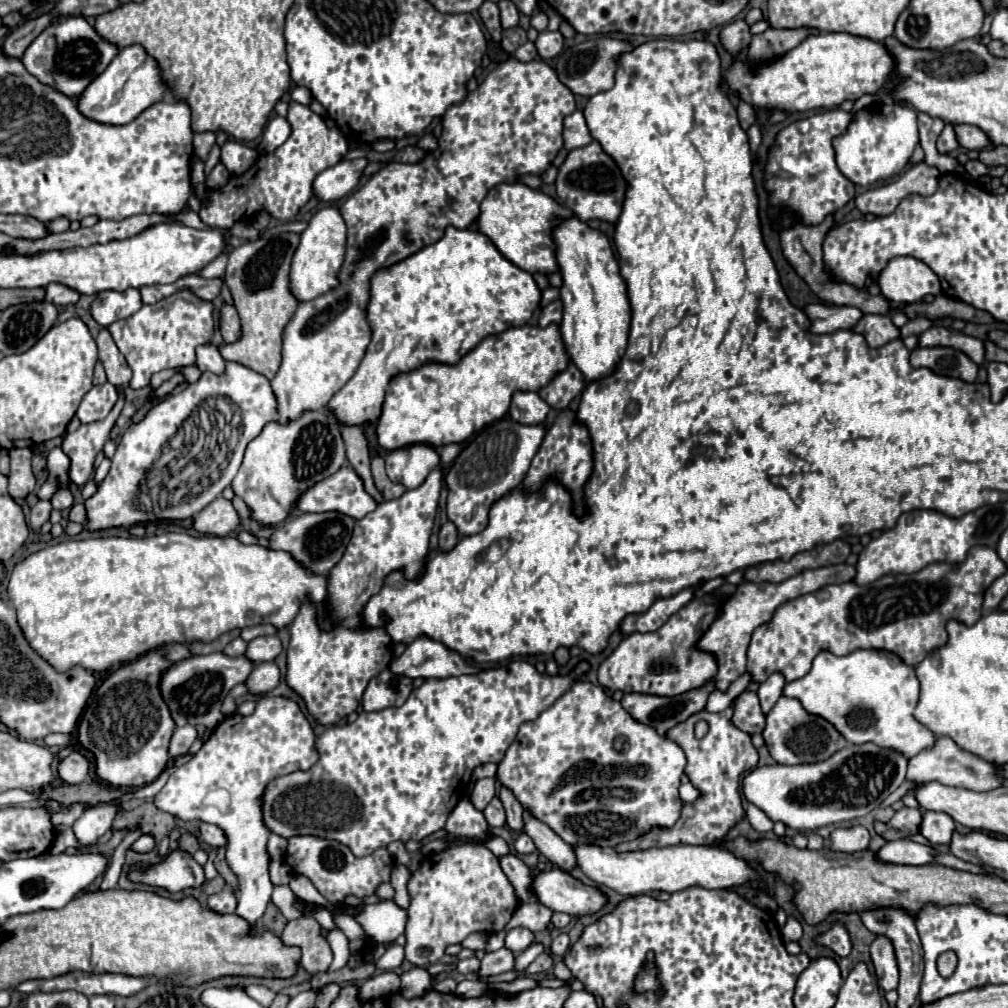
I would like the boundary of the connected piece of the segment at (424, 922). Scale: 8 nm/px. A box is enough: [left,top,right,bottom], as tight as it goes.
[406,845,518,967]

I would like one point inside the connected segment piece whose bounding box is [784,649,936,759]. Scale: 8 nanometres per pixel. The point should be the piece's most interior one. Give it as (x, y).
(871, 695)

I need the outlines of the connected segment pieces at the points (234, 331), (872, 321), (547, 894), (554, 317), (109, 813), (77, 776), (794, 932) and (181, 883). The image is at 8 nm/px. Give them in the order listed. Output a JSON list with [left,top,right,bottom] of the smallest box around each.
[[218,305,240,343],[852,315,900,347],[530,867,606,915],[538,299,562,327],[74,807,116,847],[58,753,88,785],[781,917,802,941],[128,847,206,893]]

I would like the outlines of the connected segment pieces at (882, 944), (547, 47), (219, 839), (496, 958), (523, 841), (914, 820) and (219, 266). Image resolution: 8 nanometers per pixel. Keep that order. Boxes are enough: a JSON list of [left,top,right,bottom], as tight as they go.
[[870,935,898,991],[534,31,564,59],[200,823,228,847],[478,947,514,975],[514,833,536,855],[888,805,922,833],[200,251,228,277]]

